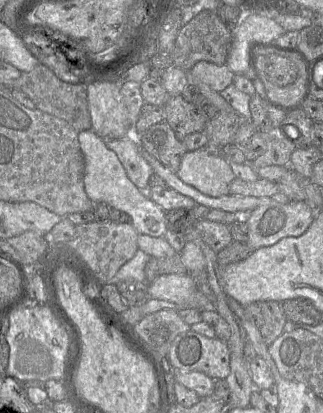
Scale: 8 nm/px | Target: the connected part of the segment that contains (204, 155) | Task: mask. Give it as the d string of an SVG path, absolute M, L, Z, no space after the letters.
M206 146L197 150L187 151L182 157L179 169L176 172L177 176L184 183L191 185L208 196L219 197L229 194L229 185L235 179L235 175L230 167L230 162L220 150L225 149L213 149L209 146Z

